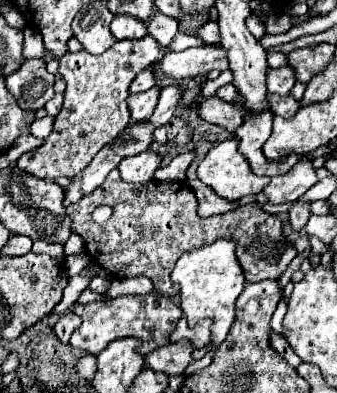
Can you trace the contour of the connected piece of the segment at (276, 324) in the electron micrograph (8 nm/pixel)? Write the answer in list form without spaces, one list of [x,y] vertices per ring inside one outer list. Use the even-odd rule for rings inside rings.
[[[282,296],[282,299],[280,303],[277,306],[277,309],[275,310],[272,319],[270,321],[270,325],[272,330],[276,331],[277,333],[280,333],[281,335],[284,336],[283,333],[283,327],[282,327],[282,322],[283,318],[287,312],[287,300],[285,299],[284,296]]]

